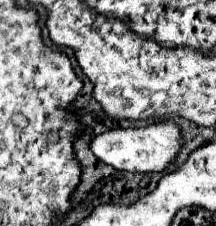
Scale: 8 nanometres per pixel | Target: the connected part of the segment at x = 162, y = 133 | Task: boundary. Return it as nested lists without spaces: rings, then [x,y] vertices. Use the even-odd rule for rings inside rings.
[[[164,121],[152,123],[142,129],[110,129],[102,135],[96,135],[90,143],[90,149],[100,161],[112,165],[114,169],[132,173],[156,173],[168,167],[168,163],[180,151],[180,145],[182,145],[180,129],[172,121]]]

